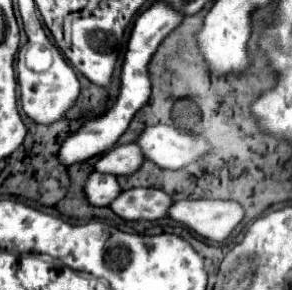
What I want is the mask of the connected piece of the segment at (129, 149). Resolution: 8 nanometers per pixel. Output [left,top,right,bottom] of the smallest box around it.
[95,143,145,175]

